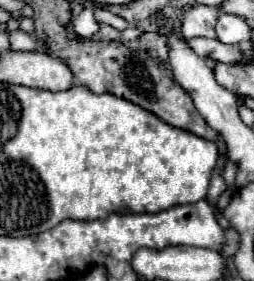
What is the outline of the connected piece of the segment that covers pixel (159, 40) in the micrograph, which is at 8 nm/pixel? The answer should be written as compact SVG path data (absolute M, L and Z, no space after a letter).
M145 32L143 38L139 40L139 44L143 44L147 50L155 50L159 52L159 58L161 60L167 60L167 36L161 34L161 32Z

